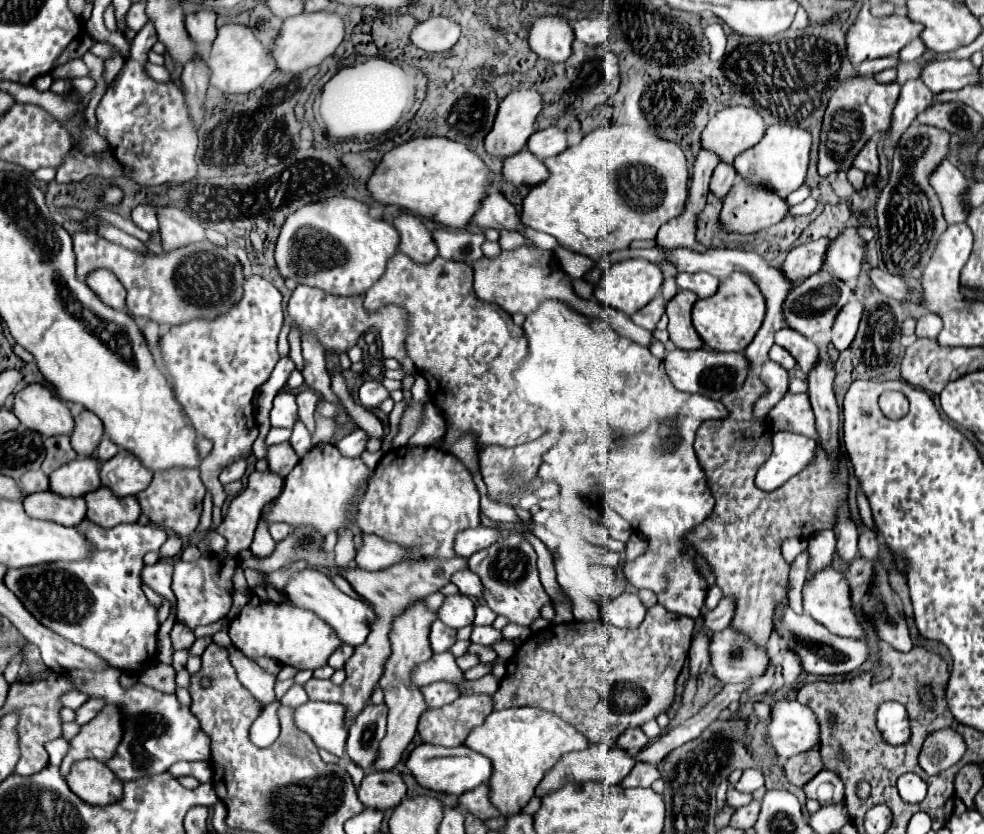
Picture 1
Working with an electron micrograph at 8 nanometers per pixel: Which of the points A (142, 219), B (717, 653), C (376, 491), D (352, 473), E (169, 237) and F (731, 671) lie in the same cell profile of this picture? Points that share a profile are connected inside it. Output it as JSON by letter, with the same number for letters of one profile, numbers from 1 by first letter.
{"A":1,"B":2,"C":3,"D":4,"E":5,"F":2}

